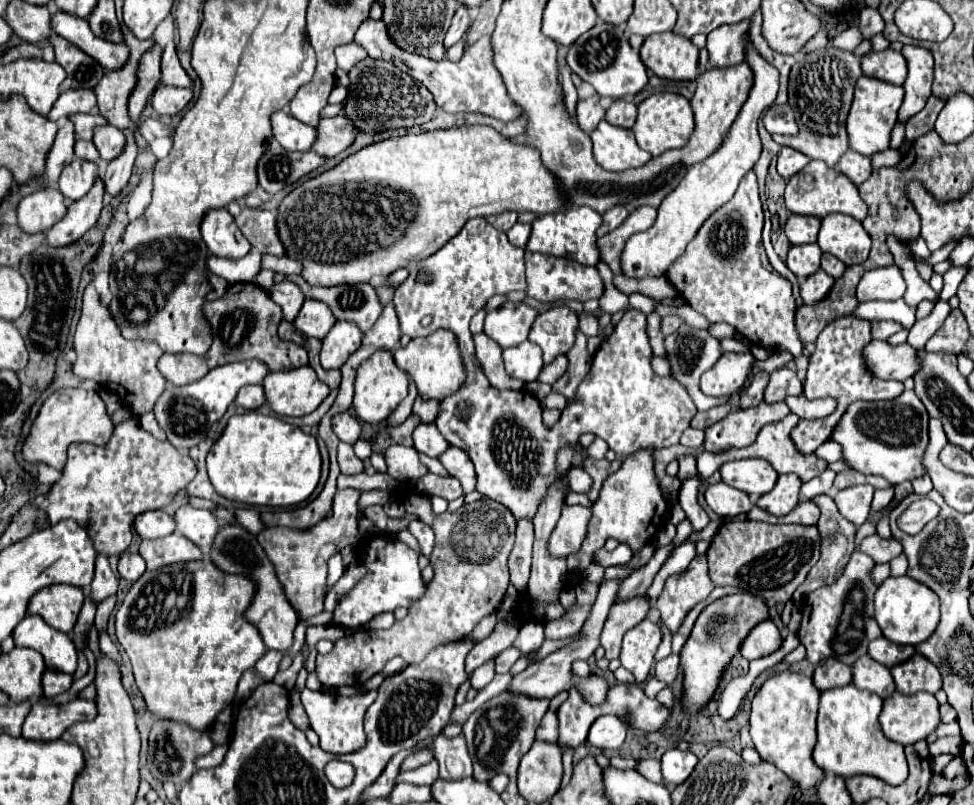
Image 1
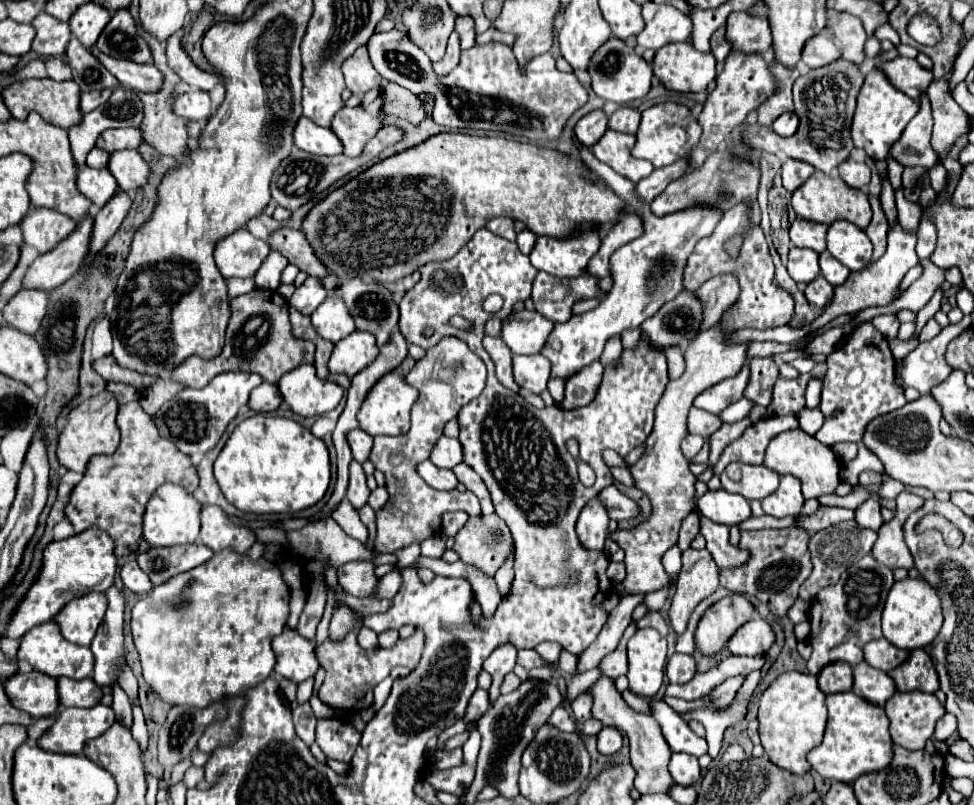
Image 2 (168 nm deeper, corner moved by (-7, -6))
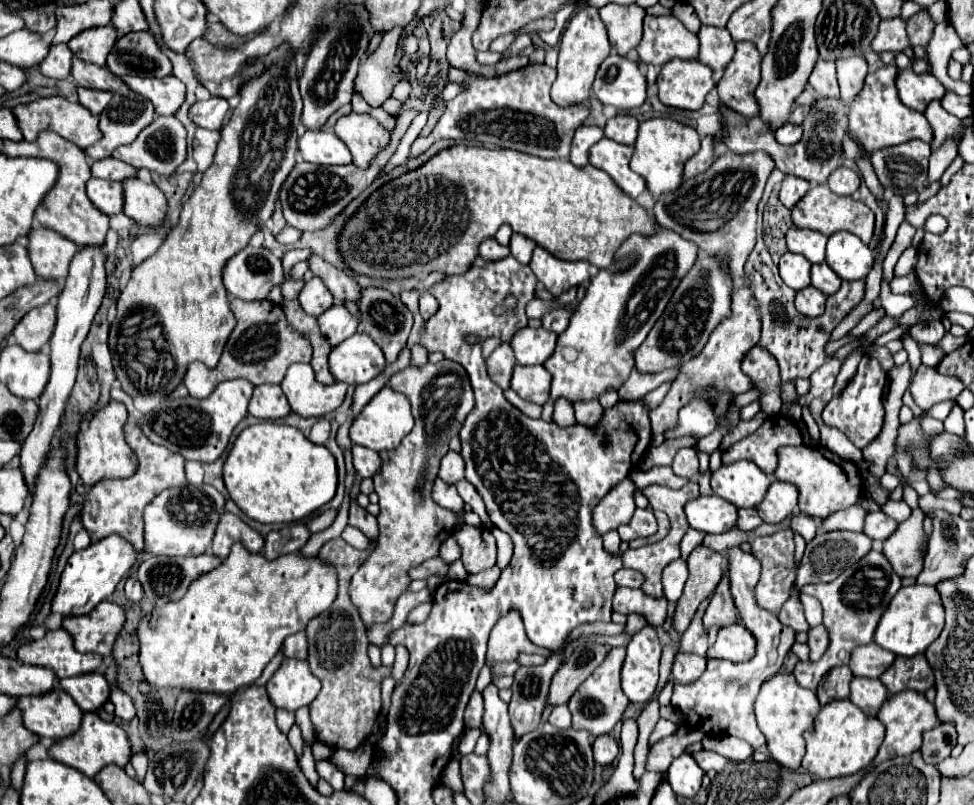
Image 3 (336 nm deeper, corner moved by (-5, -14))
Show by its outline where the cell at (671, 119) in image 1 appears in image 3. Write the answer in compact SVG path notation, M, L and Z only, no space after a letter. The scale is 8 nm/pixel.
M648 119L640 123L638 139L634 143L634 155L630 159L630 169L638 175L642 175L648 183L648 191L654 197L660 197L664 193L670 193L682 183L682 169L684 163L700 149L700 137L694 127L682 125L674 119Z

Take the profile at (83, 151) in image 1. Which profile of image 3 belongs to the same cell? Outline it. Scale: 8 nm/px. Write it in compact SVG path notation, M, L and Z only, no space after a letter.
M108 157L92 163L92 177L108 179L108 181L122 181L128 177L136 177L136 169L120 159Z

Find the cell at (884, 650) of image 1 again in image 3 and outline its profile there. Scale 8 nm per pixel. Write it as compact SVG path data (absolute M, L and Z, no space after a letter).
M868 643L868 645L860 645L852 651L850 669L854 675L876 679L892 665L894 659L896 659L896 655L892 651L886 651L876 643Z

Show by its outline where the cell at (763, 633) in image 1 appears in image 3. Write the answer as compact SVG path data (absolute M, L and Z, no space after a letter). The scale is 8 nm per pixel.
M742 623L722 627L716 641L708 649L708 657L728 659L734 663L748 661L756 655L756 637Z

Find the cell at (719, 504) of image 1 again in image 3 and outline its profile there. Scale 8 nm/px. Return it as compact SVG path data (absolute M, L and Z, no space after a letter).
M718 495L698 497L686 505L690 527L704 533L724 533L736 527L738 507L720 499Z

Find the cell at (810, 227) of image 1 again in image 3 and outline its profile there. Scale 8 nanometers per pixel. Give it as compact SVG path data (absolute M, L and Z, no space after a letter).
M792 227L786 235L788 251L804 255L810 263L824 261L824 249L826 249L826 235L812 231L812 229L798 229Z

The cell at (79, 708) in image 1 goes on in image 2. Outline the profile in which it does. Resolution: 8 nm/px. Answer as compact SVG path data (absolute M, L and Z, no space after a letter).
M98 703L90 709L62 709L54 725L40 737L38 747L52 753L80 755L86 741L100 737L114 725L114 711Z

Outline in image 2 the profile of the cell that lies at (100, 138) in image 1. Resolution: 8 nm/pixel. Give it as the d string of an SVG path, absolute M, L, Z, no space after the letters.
M114 151L110 155L108 169L118 179L118 185L124 193L142 189L150 177L150 167L138 151Z

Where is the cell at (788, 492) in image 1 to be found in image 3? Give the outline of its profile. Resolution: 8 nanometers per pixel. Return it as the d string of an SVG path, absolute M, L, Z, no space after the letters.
M774 481L764 501L756 507L764 523L780 523L798 507L798 487L792 483Z

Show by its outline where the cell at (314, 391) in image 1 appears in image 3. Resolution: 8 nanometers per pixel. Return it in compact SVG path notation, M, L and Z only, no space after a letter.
M294 363L284 381L282 391L294 413L300 417L322 417L338 409L346 395L346 383L322 385L314 379L314 371L306 363Z

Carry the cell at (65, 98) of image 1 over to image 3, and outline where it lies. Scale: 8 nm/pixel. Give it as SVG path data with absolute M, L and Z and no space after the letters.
M78 87L78 97L80 97L80 103L82 103L86 109L92 111L92 115L98 115L98 113L108 105L108 101L112 99L112 93Z

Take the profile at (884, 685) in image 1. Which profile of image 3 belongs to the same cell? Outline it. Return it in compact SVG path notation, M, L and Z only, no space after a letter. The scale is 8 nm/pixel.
M854 677L850 683L850 701L858 705L866 715L876 715L884 701L888 699L888 689L880 679Z

